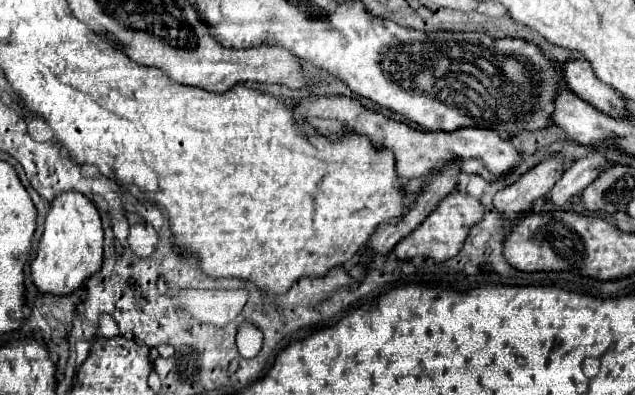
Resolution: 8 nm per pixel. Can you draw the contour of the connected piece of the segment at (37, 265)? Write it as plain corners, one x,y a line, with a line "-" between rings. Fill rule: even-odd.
77,191
59,193
45,217
45,229
37,245
37,253
31,259
33,283
41,293
69,295
79,289
89,275
99,271
103,261
103,227
97,207

